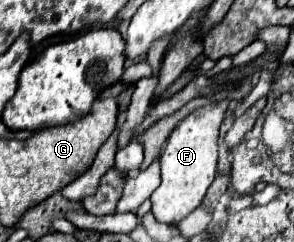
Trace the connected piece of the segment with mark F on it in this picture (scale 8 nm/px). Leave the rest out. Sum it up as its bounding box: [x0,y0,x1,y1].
[151,102,227,224]

